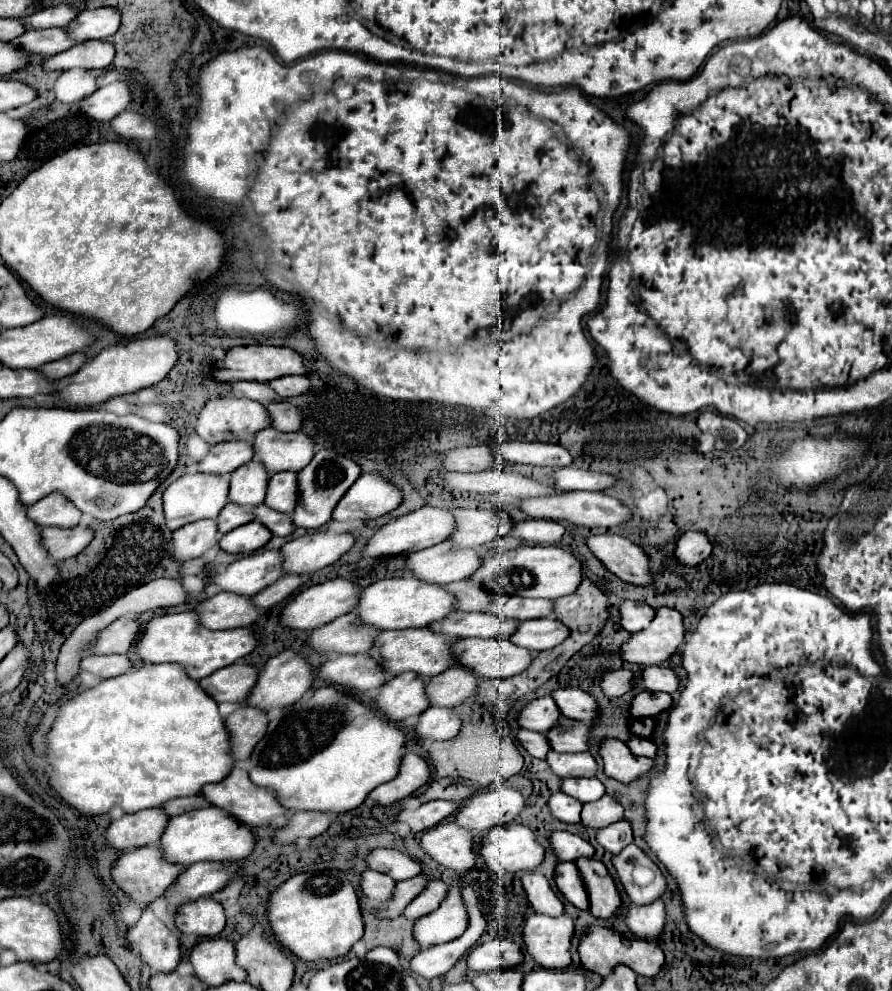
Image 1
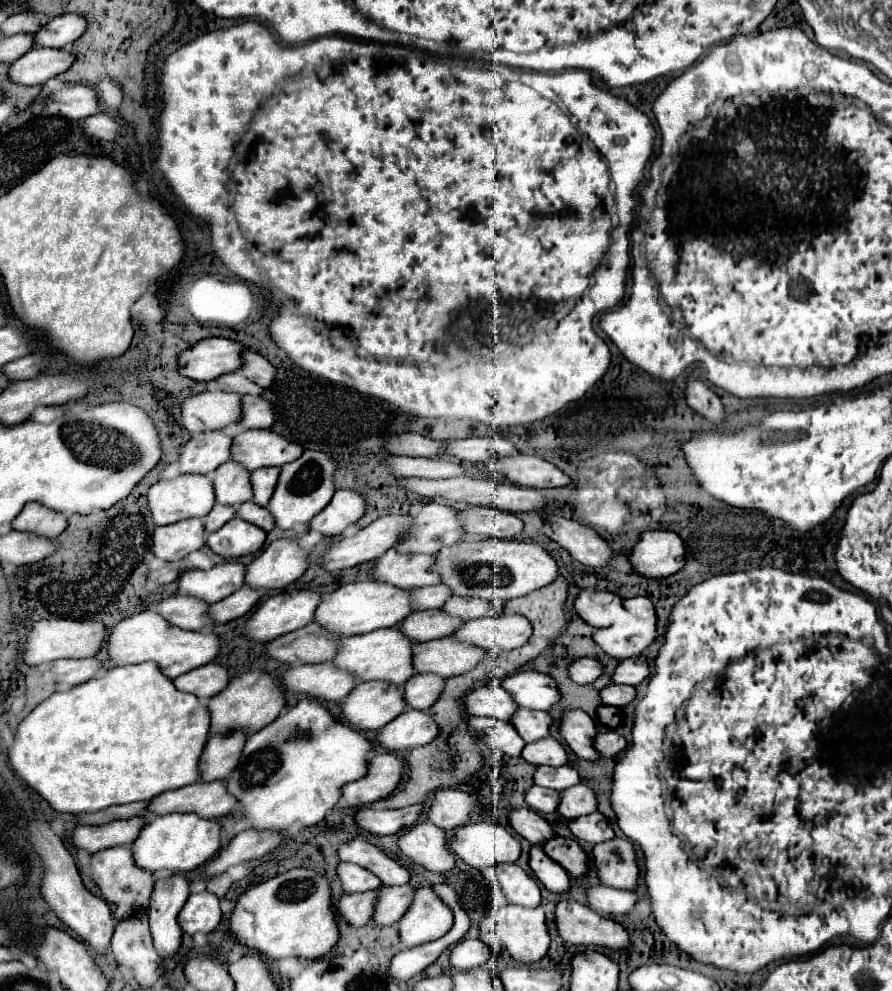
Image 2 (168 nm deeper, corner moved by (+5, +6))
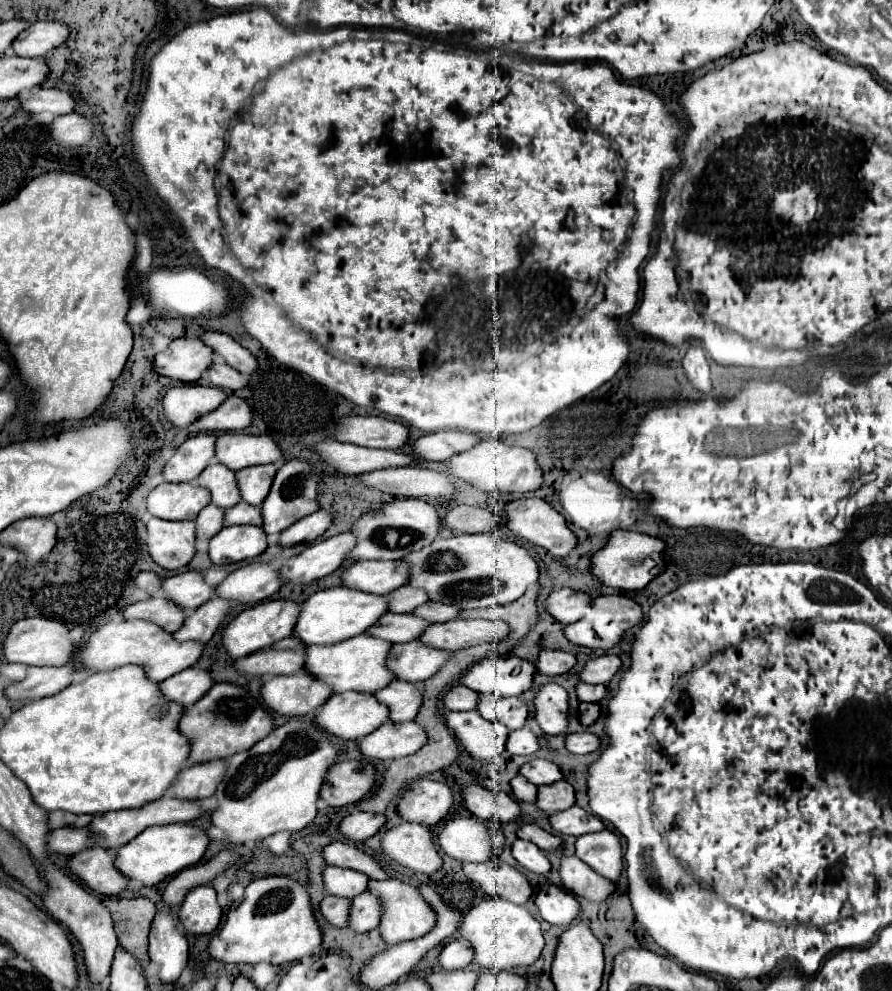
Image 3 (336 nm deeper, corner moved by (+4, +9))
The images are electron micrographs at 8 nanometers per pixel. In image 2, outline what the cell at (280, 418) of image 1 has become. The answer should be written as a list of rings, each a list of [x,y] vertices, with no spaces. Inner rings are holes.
[[[242,396],[242,418],[244,428],[270,428],[274,424],[272,404],[260,396]]]

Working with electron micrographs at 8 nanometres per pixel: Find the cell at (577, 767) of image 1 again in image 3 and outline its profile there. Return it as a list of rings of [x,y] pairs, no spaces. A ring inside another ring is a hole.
[[[527,727],[511,731],[507,739],[507,751],[511,755],[535,755],[541,749],[539,737],[531,733]]]

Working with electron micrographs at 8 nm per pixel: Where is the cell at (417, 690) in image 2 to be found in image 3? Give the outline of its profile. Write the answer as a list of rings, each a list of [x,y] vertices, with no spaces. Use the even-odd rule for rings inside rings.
[[[395,679],[375,695],[381,703],[389,707],[389,719],[395,723],[413,721],[417,711],[421,709],[421,687],[417,683],[405,683]]]

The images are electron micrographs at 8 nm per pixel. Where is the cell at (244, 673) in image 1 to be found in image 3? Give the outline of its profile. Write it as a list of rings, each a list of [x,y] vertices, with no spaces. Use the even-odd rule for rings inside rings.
[[[189,667],[169,679],[165,679],[161,685],[161,691],[165,697],[181,703],[181,705],[193,705],[209,687],[213,687],[213,677],[209,671],[199,669],[199,667]]]

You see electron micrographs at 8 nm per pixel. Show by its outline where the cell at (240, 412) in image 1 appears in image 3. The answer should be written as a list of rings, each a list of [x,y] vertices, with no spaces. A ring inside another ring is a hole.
[[[181,385],[173,387],[163,397],[163,409],[167,419],[175,427],[189,427],[201,415],[215,411],[227,393],[217,387],[203,387],[203,385]]]

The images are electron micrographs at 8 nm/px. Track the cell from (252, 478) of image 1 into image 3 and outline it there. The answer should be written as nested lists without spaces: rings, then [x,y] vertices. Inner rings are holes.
[[[221,463],[209,465],[199,477],[201,487],[207,487],[211,491],[211,501],[223,509],[233,507],[241,501],[241,491],[237,491],[235,471],[229,471],[229,467]]]

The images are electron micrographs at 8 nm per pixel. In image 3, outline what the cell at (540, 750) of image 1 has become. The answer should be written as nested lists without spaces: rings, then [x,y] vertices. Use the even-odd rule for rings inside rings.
[[[477,711],[447,713],[445,721],[461,745],[475,759],[495,759],[505,751],[509,729],[499,723],[489,723]]]

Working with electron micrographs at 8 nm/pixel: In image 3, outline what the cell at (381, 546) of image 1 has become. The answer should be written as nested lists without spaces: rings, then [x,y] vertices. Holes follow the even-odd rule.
[[[341,533],[309,545],[301,555],[289,559],[281,567],[281,577],[293,583],[309,583],[313,579],[331,575],[345,563],[355,541],[357,539],[353,539],[353,533]]]

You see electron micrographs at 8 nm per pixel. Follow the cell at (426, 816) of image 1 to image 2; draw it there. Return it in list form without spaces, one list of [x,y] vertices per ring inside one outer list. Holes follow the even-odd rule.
[[[416,804],[416,806],[408,806],[408,808],[400,808],[400,810],[374,810],[374,808],[360,808],[356,812],[356,824],[376,836],[384,836],[384,834],[398,834],[404,828],[410,828],[412,824],[416,824],[418,816],[422,814],[424,806]]]

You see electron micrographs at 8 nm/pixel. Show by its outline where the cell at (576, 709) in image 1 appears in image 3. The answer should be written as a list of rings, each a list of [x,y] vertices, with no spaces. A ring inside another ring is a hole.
[[[487,657],[473,665],[461,683],[477,693],[493,693],[499,697],[519,697],[531,689],[537,675],[531,661],[519,657]]]

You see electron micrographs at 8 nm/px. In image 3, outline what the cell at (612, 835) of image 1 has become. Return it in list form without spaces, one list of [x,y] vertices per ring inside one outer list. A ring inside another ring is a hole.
[[[573,805],[567,811],[559,811],[559,813],[549,815],[549,823],[553,825],[553,829],[559,835],[575,835],[575,837],[607,829],[599,817],[587,813],[579,805]]]

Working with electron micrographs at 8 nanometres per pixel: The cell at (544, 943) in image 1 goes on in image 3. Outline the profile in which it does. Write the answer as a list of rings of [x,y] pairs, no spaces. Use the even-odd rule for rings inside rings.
[[[485,897],[469,913],[465,913],[459,933],[475,949],[475,963],[489,971],[491,969],[509,971],[515,967],[527,967],[539,959],[545,947],[539,921],[525,907],[513,905],[497,897]]]

